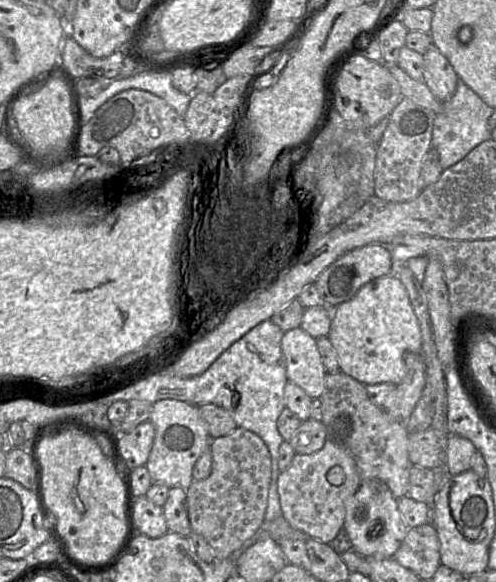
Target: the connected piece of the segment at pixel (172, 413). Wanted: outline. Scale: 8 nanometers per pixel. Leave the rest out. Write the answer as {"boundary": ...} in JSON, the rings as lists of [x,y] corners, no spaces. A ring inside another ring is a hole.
{"boundary":[[[174,399],[160,400],[153,404],[149,421],[155,428],[155,438],[145,466],[152,482],[166,485],[169,489],[178,487],[187,490],[193,481],[192,471],[196,461],[206,448],[210,446],[211,449],[211,440],[214,440],[209,436],[199,406]]]}

